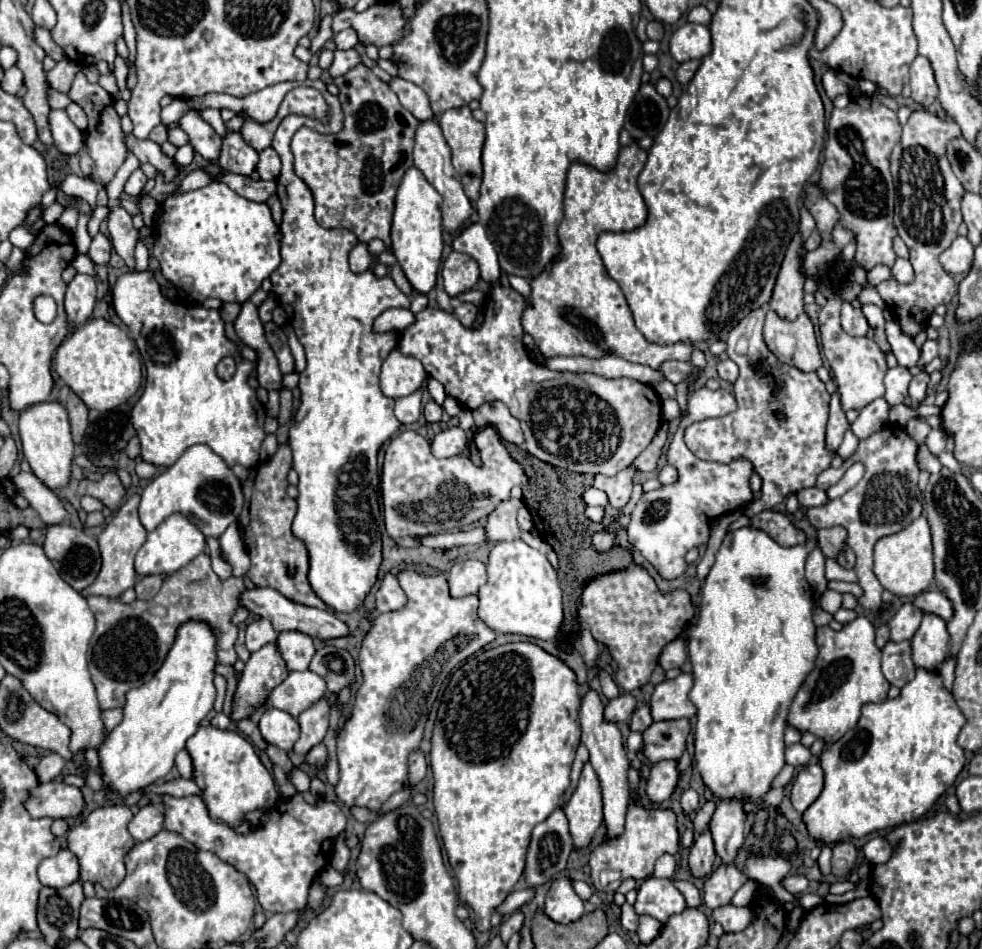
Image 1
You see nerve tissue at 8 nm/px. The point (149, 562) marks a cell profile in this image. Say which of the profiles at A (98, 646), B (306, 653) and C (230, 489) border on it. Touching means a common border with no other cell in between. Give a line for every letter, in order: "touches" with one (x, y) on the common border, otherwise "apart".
A: touches (187, 564)
B: apart
C: touches (185, 515)

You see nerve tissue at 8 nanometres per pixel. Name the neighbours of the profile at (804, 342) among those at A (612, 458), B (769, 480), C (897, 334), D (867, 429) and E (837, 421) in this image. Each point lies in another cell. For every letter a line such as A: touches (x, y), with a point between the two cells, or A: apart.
A: apart
B: touches (775, 354)
C: apart
D: apart
E: apart

